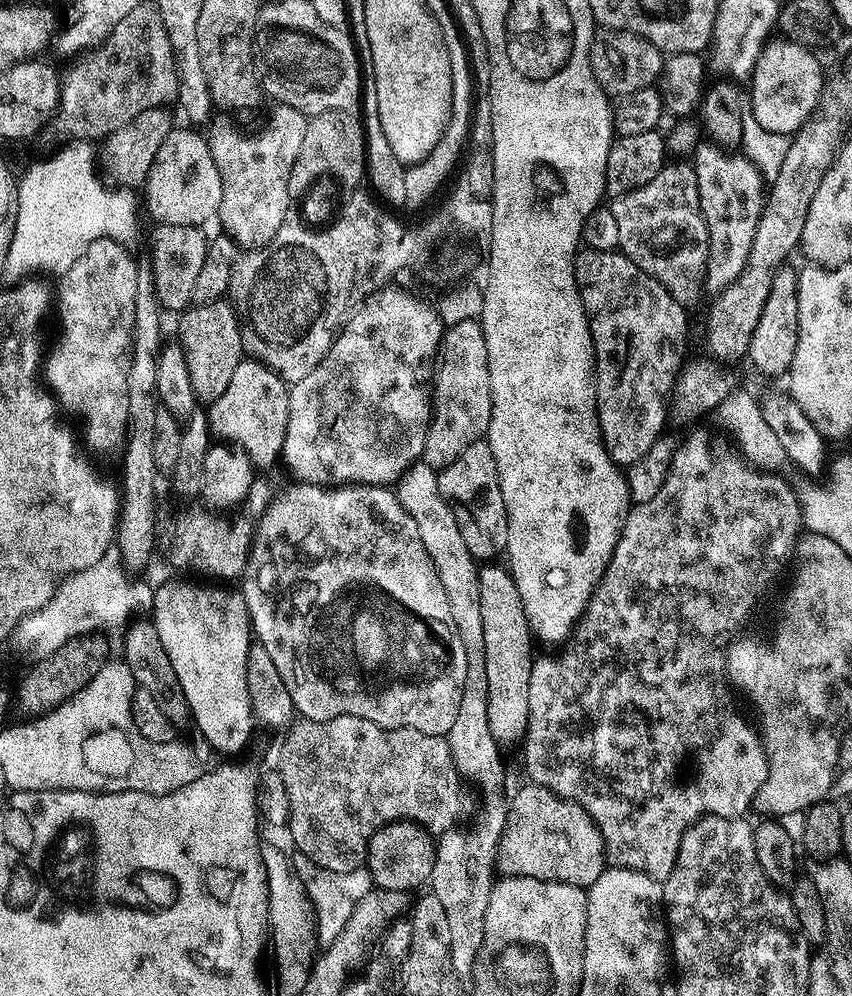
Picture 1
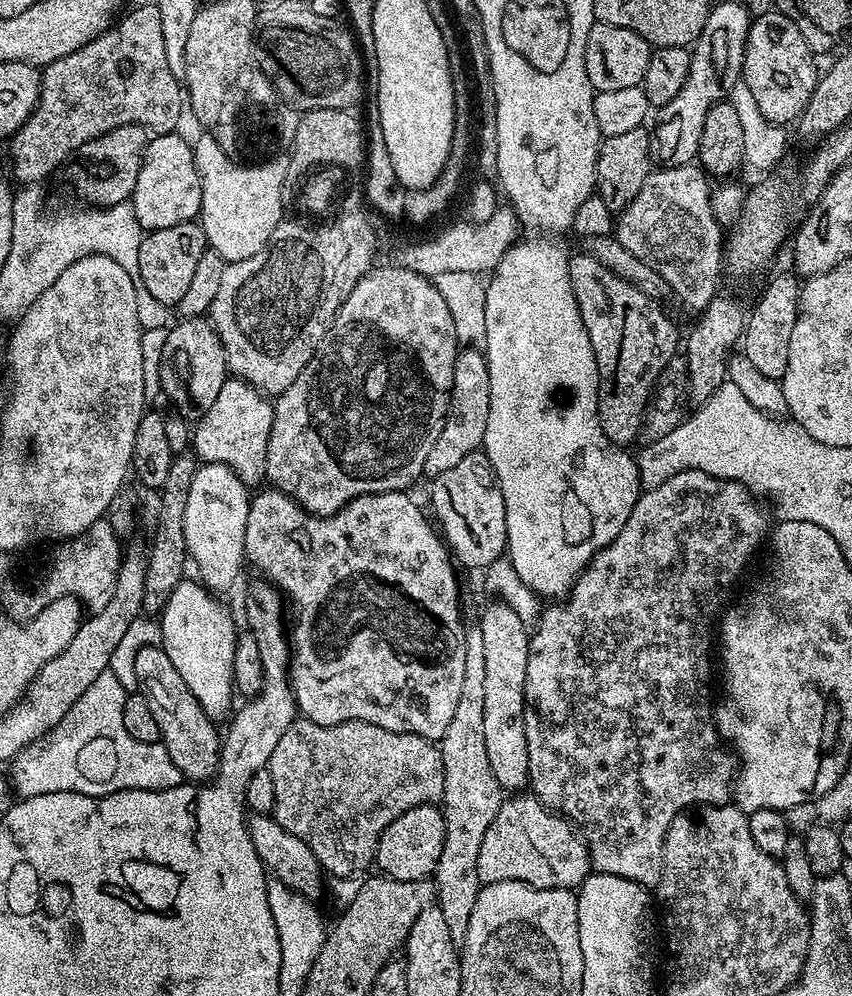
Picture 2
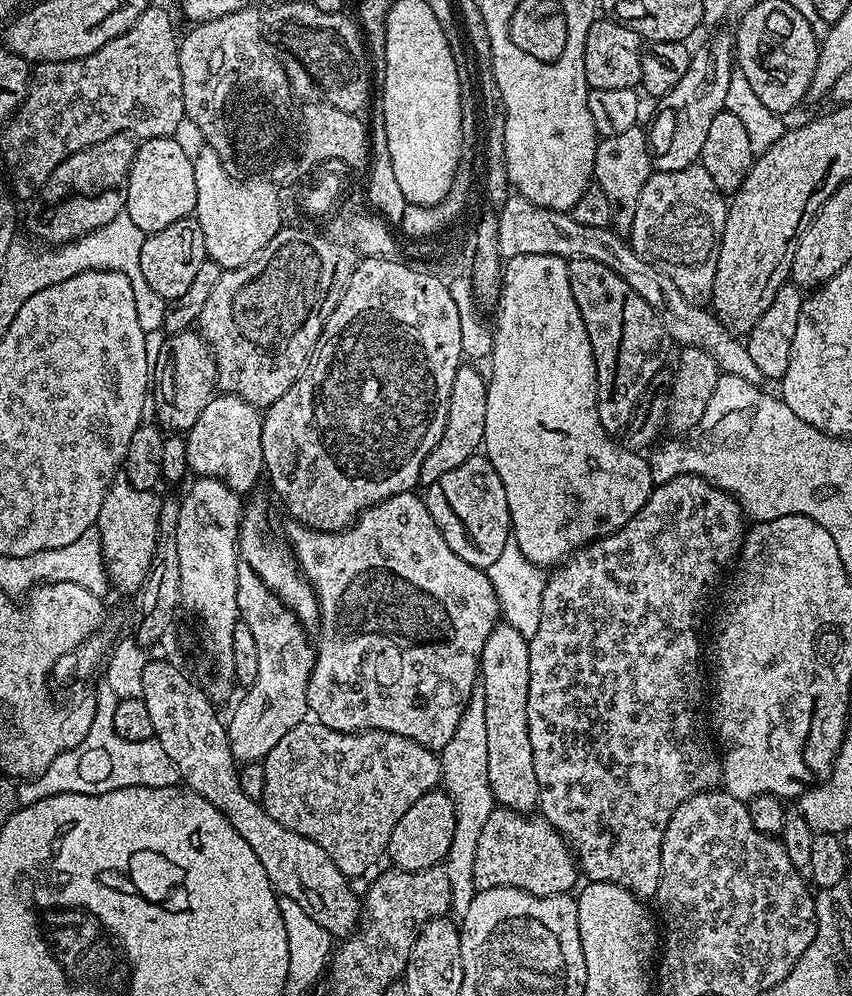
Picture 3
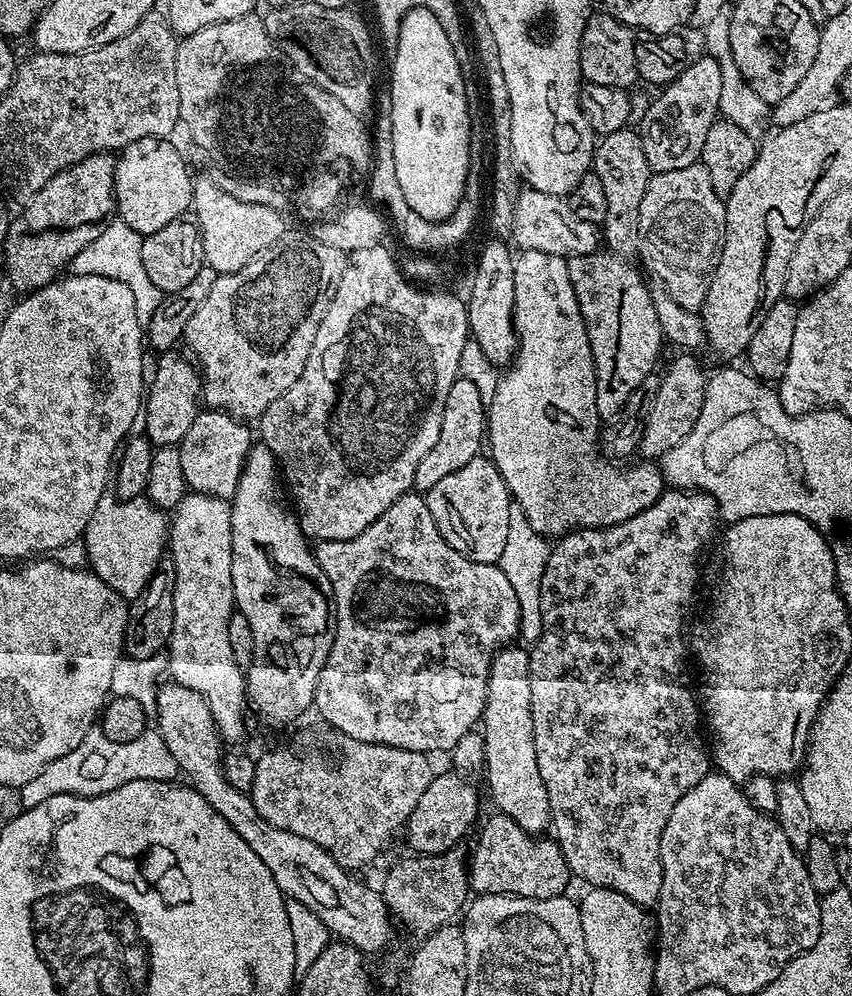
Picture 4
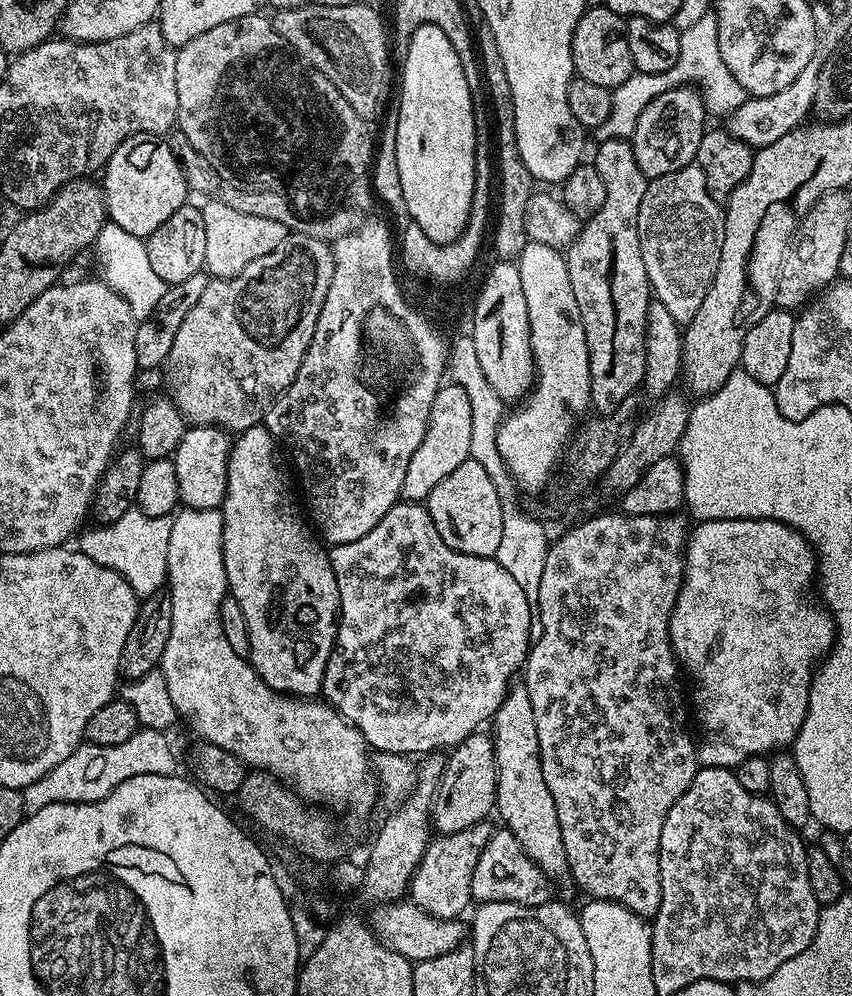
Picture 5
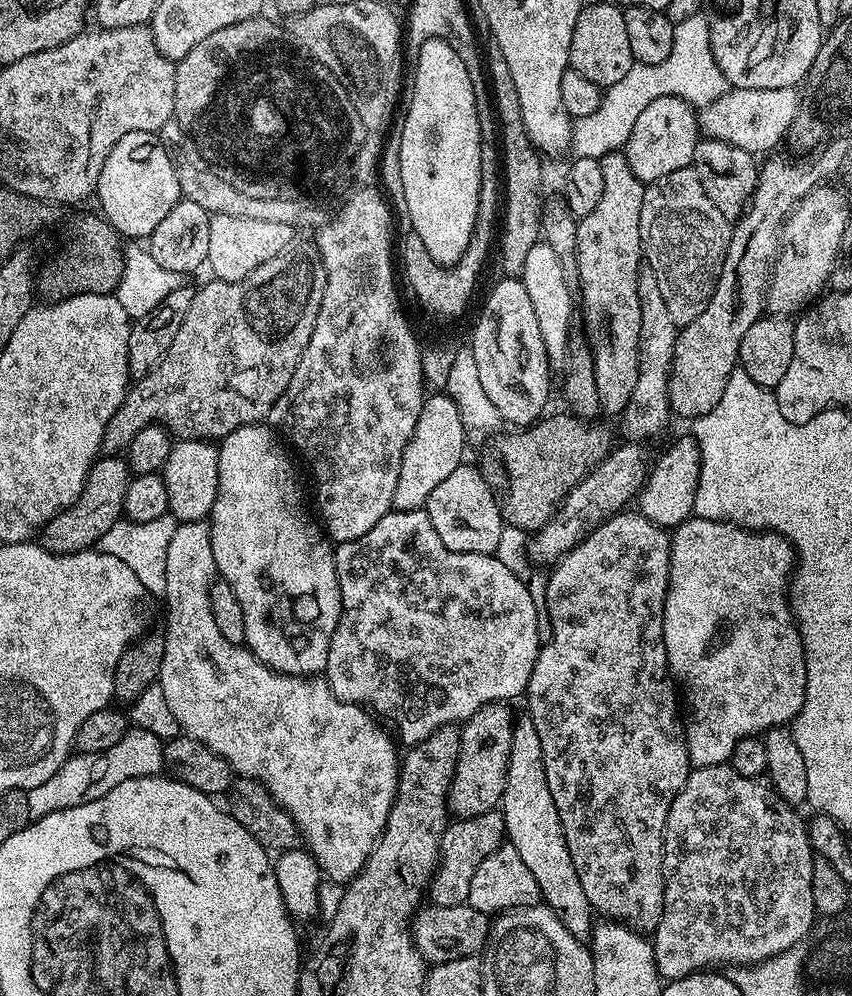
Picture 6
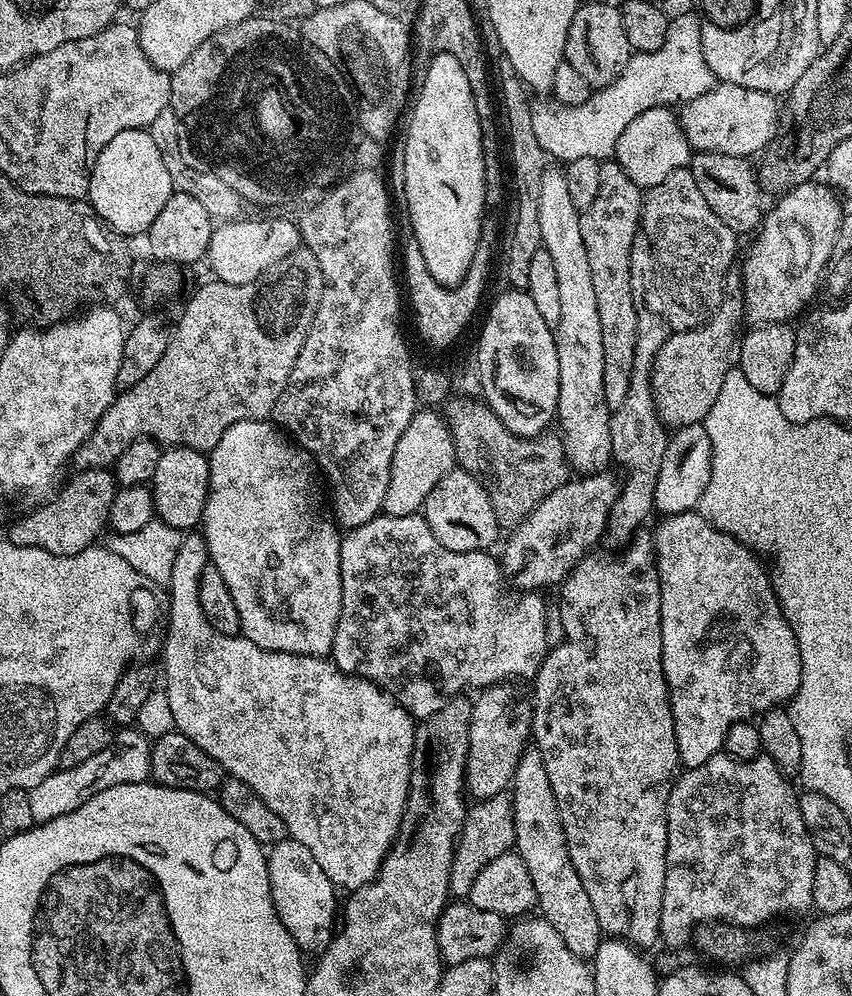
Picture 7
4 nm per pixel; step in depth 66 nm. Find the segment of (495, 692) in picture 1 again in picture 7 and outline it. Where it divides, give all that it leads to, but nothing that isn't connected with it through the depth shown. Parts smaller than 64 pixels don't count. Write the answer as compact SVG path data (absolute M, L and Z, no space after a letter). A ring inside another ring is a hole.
M535 746L525 747L520 756L518 770L514 770L510 795L516 839L514 851L522 858L522 862L526 862L530 882L534 882L539 915L550 922L554 930L558 930L570 954L587 961L595 957L602 939L598 914L594 914L594 906L582 886L582 878L578 878L574 862L570 862L570 850L566 846L566 834L562 830L562 814L558 814L558 801L554 798L550 777L546 775L546 762L542 762L542 754Z

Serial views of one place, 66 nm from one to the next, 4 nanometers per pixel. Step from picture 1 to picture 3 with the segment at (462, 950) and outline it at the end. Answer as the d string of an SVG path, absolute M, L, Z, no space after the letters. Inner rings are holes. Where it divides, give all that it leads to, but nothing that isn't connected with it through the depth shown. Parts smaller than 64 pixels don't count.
M477 686L472 689L472 696L468 699L462 718L454 730L454 738L446 742L446 746L439 753L439 758L443 791L448 793L456 807L454 842L450 842L446 861L450 878L451 911L462 918L466 910L470 910L470 902L477 894L474 886L474 857L478 851L478 837L482 834L482 826L486 826L486 818L490 818L492 809L497 807L496 799L492 797L488 773L486 698L483 687Z

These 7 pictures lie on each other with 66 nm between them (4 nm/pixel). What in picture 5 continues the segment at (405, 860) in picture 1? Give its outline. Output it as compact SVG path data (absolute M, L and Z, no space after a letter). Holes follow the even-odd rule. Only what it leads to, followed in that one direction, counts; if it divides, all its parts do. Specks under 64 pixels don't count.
M473 734L447 753L444 772L440 776L440 785L432 802L432 827L441 836L466 830L466 826L483 824L493 815L496 807L496 752L492 748L491 735Z

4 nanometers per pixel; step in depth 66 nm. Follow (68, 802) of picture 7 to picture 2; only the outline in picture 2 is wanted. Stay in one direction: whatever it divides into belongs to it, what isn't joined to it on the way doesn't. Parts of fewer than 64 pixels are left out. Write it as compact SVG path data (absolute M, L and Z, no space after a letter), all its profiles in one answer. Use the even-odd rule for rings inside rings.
M109 670L102 672L90 690L74 702L74 706L62 718L60 727L55 729L43 742L29 744L11 761L10 783L17 797L54 794L55 792L77 792L87 796L109 796L122 790L166 790L185 783L184 776L174 766L163 743L147 744L138 742L126 734L126 722L122 722L122 710L129 693L118 678Z

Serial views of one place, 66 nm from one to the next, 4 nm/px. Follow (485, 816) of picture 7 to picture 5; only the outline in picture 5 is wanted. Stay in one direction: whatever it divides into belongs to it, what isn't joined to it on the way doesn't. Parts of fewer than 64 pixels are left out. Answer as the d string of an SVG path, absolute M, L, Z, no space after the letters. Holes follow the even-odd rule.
M491 823L466 826L466 830L458 830L454 834L439 835L433 839L422 854L422 862L416 867L410 885L410 900L421 911L439 920L455 920L463 917L468 904L472 900L472 875L474 866L478 866L478 858L482 850L486 850L486 842L490 842L494 828Z

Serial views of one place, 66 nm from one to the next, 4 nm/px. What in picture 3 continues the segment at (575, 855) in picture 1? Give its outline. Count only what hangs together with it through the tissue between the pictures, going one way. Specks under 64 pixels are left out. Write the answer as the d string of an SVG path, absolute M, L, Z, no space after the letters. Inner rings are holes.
M501 808L492 809L474 857L474 886L477 892L495 888L517 888L535 896L562 896L577 887L578 864L568 841L536 814L521 814Z

